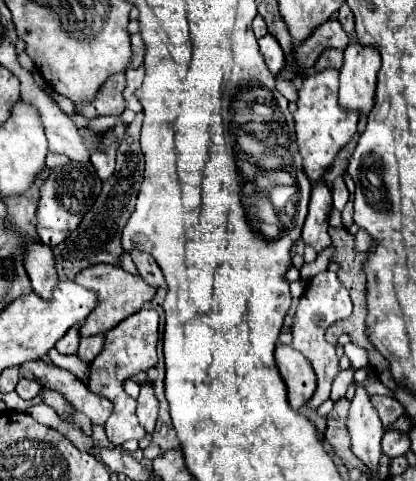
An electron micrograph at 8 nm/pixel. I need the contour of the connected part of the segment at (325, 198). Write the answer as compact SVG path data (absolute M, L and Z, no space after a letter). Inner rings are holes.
M320 178L312 184L310 208L302 228L302 240L322 252L330 244L328 236L328 216L332 212L332 192L326 182Z

